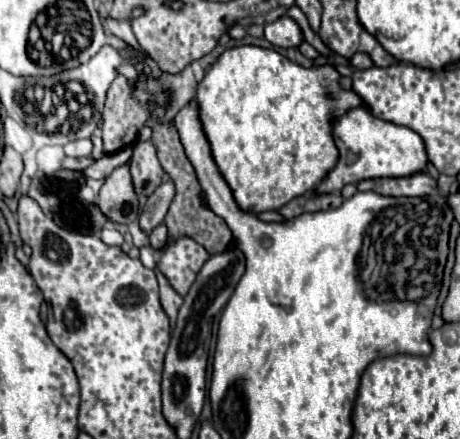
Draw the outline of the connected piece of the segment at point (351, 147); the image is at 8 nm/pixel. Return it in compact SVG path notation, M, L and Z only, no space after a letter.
M364 108L350 110L334 122L334 142L340 150L340 160L336 168L324 178L324 182L314 188L318 194L340 192L346 184L358 184L368 178L412 176L418 172L426 172L428 166L424 140L414 130L380 120Z

